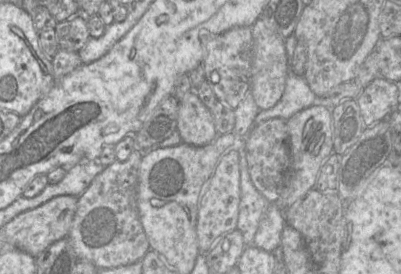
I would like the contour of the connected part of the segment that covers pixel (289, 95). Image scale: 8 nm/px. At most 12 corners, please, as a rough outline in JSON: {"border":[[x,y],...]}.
{"border":[[285,39],[285,90],[274,107],[260,110],[253,126],[287,121],[314,105],[317,96],[292,70],[297,39]]}

